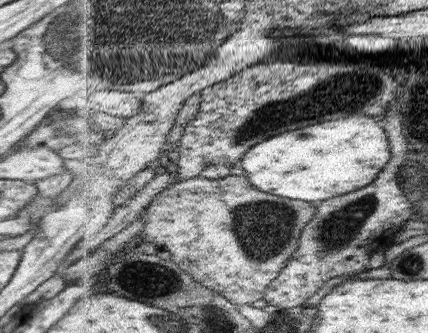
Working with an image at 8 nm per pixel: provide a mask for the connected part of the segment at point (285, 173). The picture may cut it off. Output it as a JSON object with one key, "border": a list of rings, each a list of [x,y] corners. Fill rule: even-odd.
{"border":[[[357,114],[329,123],[319,123],[313,127],[303,127],[299,131],[289,131],[285,135],[277,135],[249,150],[241,165],[261,191],[320,205],[335,195],[350,194],[371,185],[392,161],[392,143],[388,129],[381,127],[377,117]]]}

